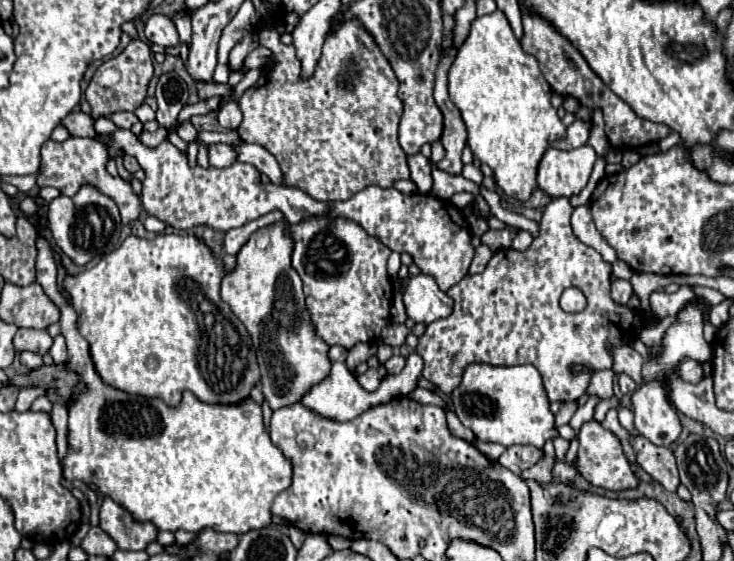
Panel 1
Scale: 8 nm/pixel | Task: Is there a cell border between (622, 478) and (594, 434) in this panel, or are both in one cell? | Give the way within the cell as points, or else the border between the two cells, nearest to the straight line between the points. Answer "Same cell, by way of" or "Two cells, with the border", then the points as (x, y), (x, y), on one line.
Same cell, by way of (622, 470)

